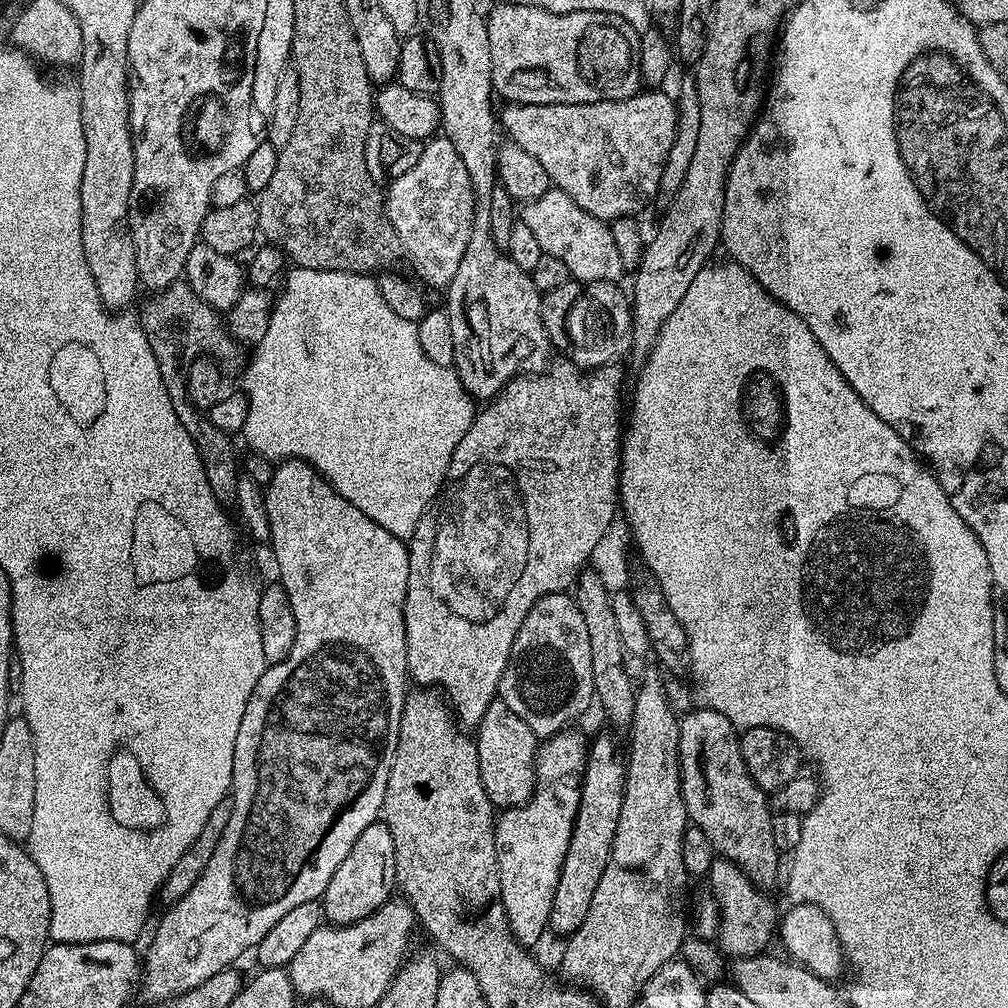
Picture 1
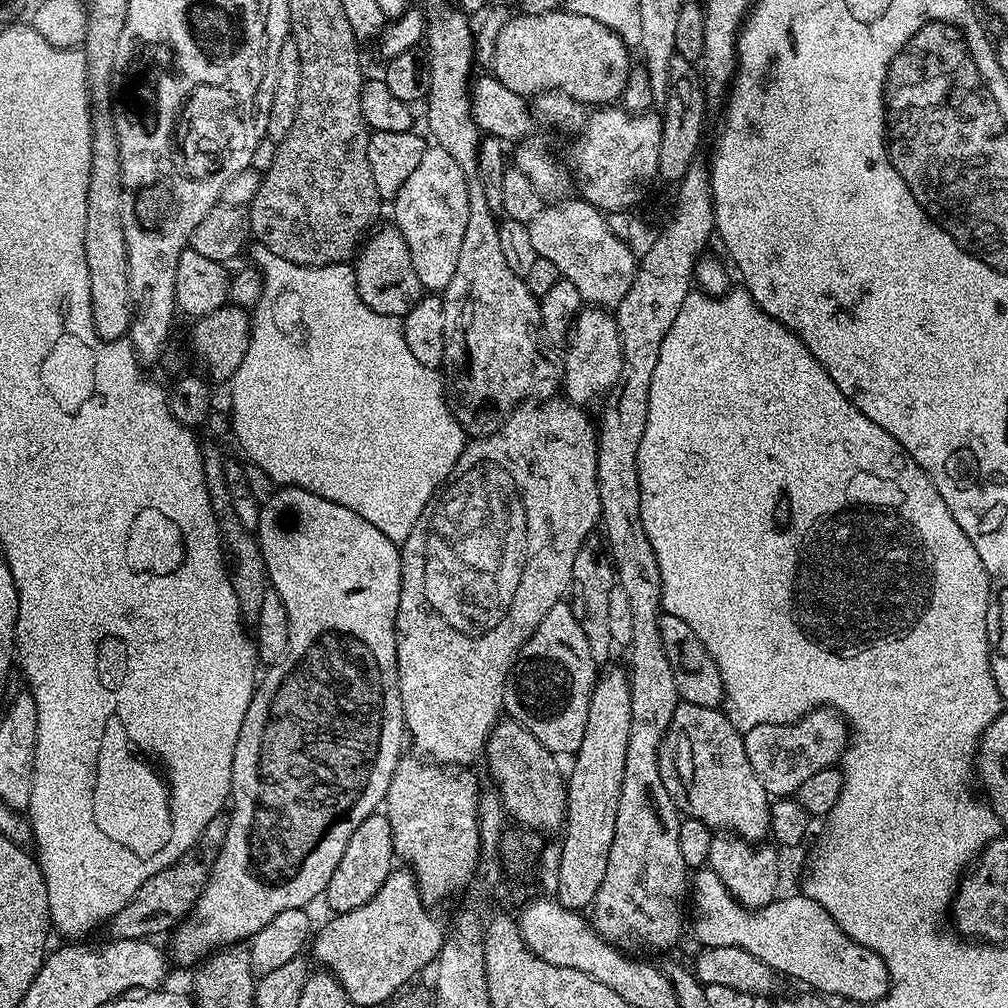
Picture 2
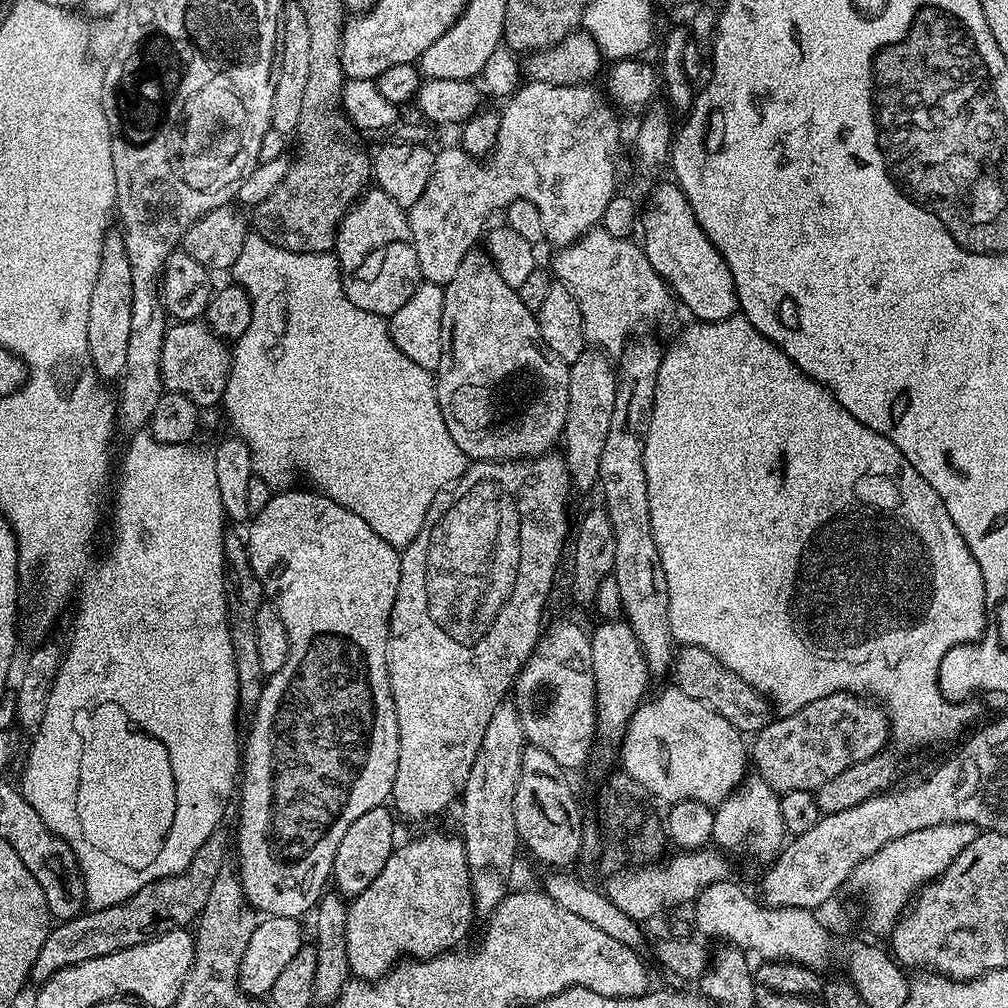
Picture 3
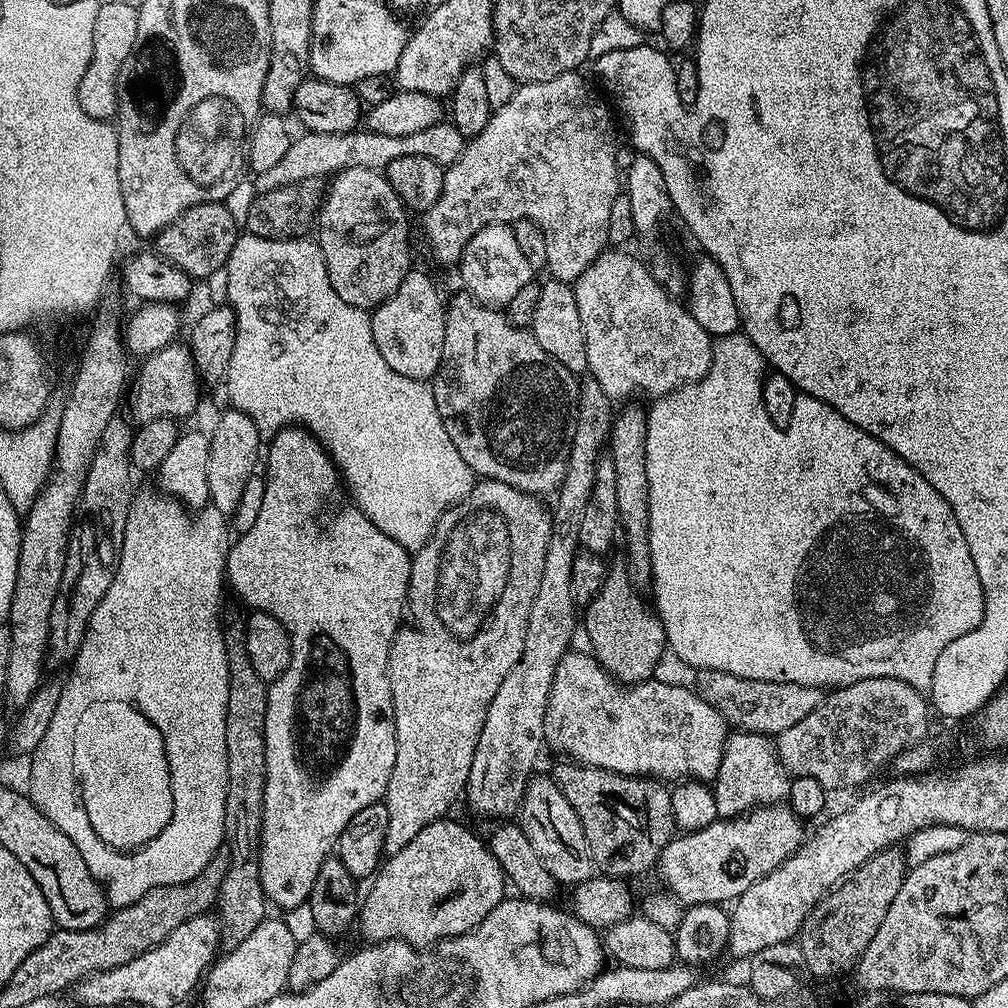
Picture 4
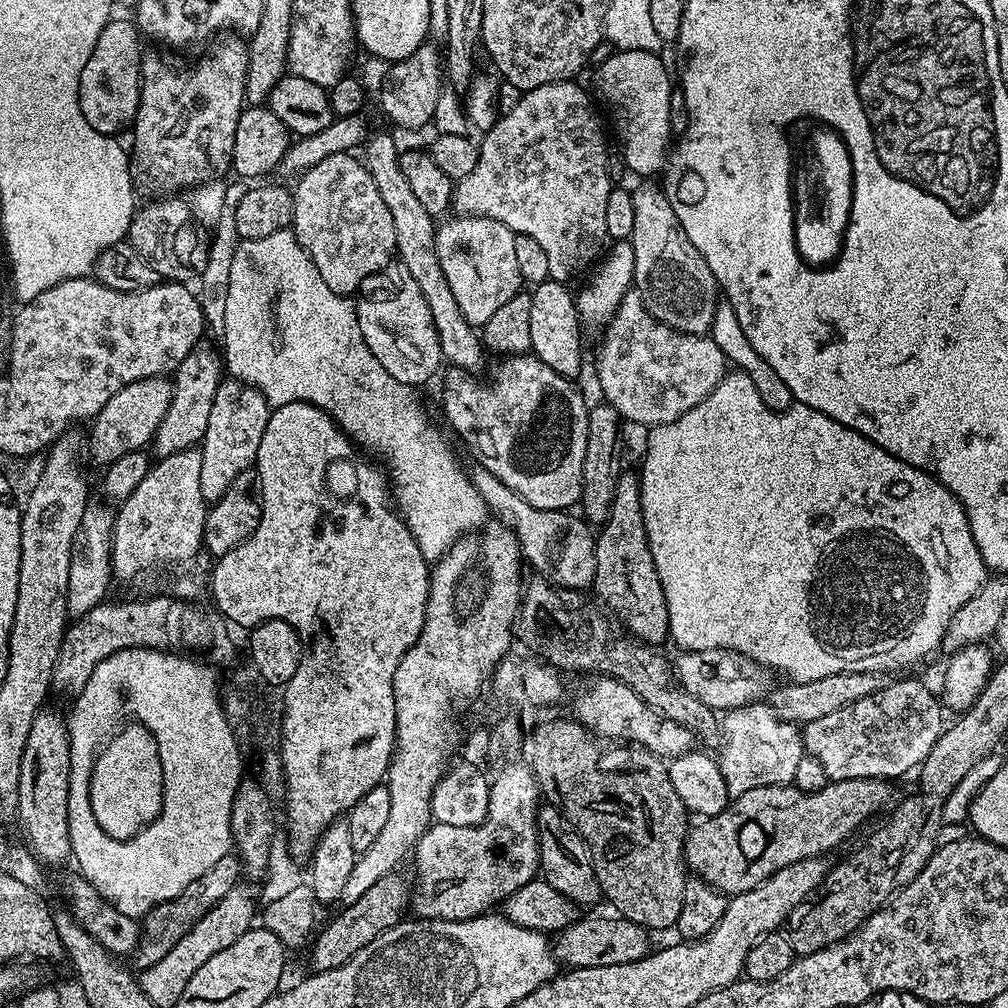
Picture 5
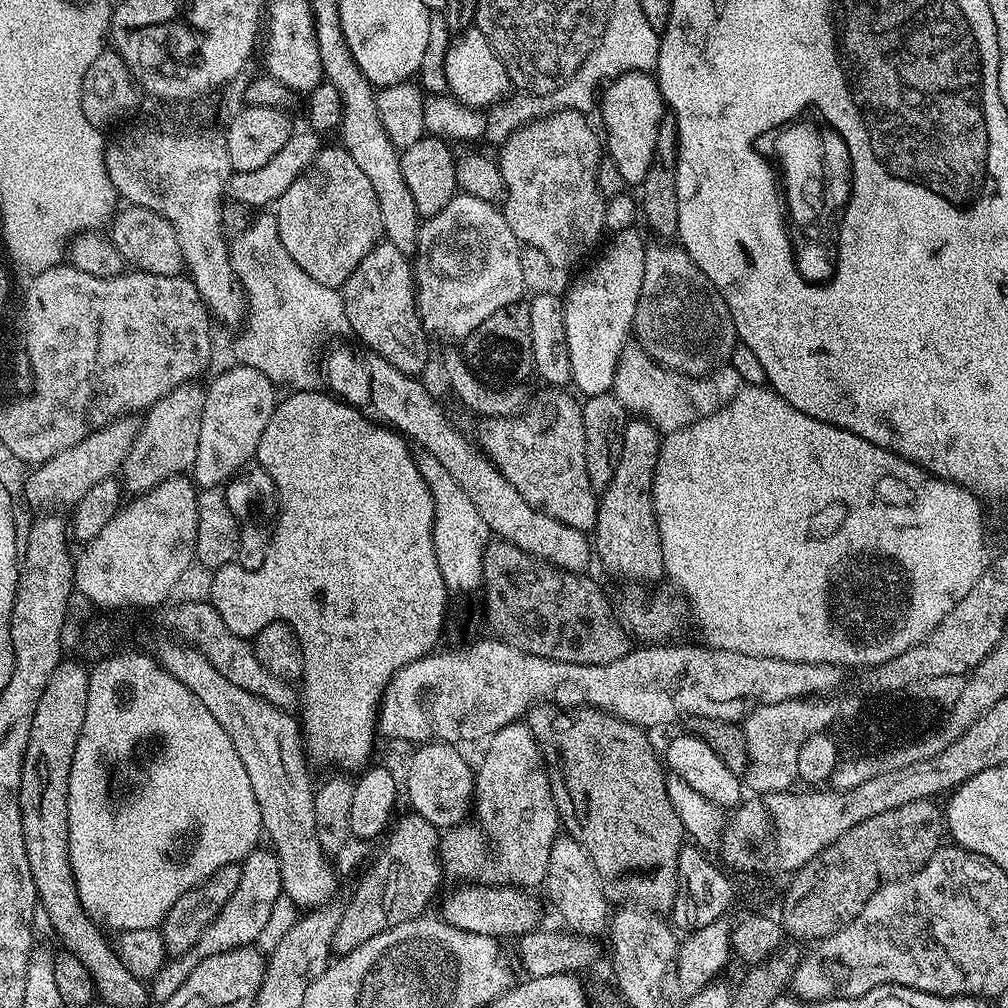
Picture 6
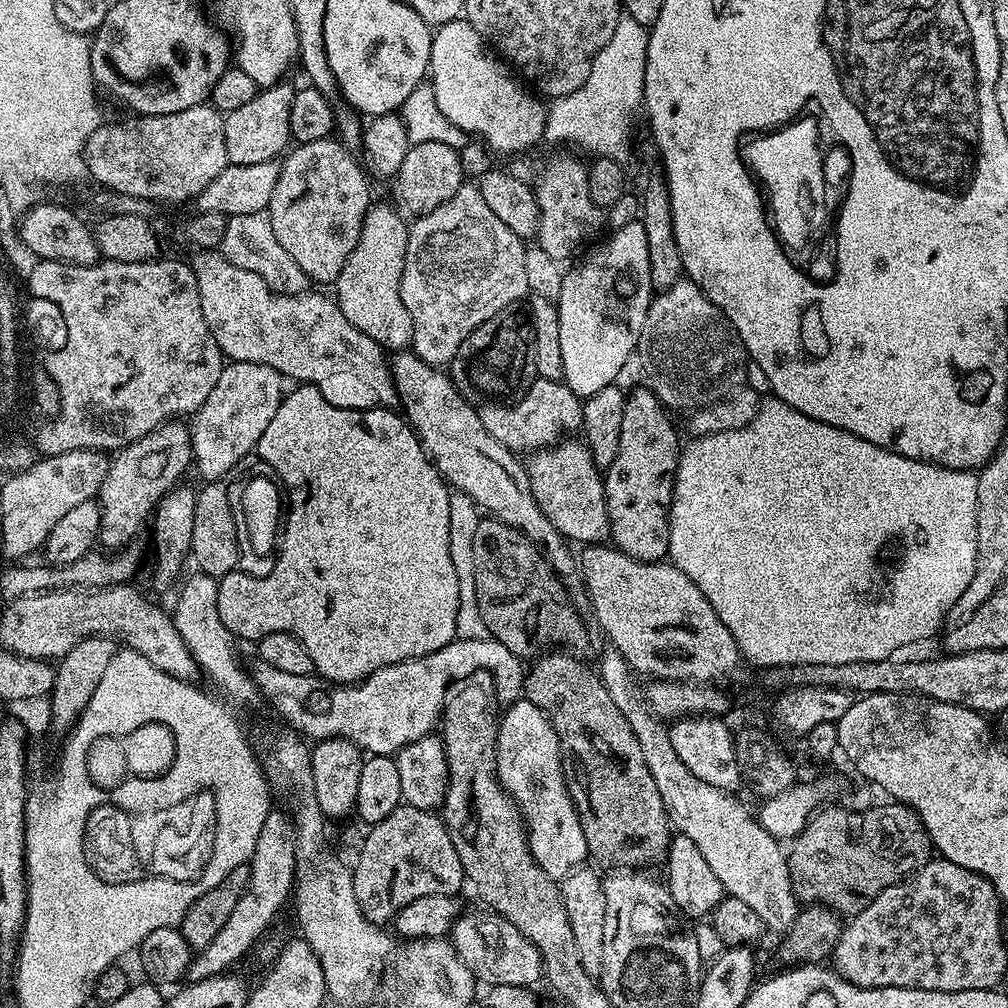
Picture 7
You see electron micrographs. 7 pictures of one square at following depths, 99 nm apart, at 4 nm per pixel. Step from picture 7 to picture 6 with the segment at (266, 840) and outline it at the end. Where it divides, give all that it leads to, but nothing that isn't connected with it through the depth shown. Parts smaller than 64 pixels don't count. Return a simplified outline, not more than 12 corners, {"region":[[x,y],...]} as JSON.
{"region":[[257,846],[240,864],[238,890],[202,938],[150,981],[170,998],[194,966],[247,948],[282,900],[275,851]]}

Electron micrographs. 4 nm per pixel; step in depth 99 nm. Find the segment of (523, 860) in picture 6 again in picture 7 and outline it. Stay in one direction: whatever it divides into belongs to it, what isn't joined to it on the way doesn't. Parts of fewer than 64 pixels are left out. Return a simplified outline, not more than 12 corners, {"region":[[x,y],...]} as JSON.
{"region":[[521,698],[496,776],[551,880],[589,859],[548,715]]}

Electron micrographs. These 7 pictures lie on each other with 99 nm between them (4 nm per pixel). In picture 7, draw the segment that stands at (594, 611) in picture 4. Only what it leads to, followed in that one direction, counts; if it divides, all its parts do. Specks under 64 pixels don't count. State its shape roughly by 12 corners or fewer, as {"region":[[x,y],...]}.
{"region":[[651,387],[626,395],[603,473],[611,543],[668,556],[682,439]]}

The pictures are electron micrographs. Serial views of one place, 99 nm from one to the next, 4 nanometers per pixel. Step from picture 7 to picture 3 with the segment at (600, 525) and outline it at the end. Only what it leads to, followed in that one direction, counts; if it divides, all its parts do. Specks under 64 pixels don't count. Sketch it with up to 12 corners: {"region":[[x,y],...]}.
{"region":[[473,250],[443,285],[436,401],[469,461],[564,434],[570,365]]}

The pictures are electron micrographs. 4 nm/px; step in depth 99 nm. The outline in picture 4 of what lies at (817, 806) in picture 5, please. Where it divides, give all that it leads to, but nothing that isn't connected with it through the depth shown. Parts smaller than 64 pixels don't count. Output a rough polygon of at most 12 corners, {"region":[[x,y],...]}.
{"region":[[787,803],[673,835],[681,904],[734,902],[806,839]]}

